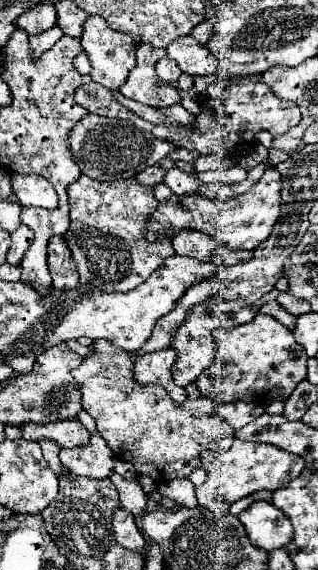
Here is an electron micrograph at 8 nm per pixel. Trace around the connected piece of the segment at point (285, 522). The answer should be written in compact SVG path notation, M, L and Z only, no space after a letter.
M253 502L237 516L253 546L267 552L285 548L293 540L293 526L289 518L271 502Z

